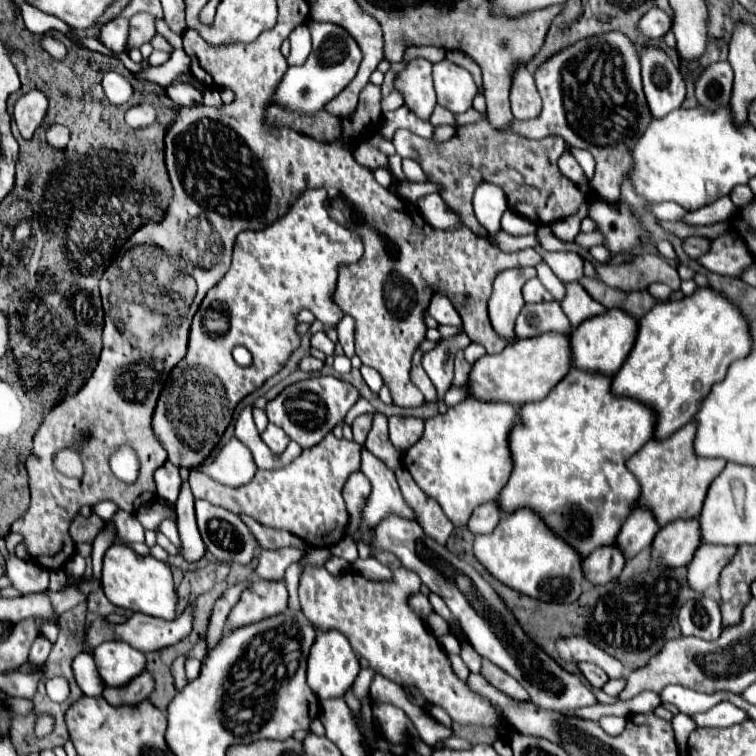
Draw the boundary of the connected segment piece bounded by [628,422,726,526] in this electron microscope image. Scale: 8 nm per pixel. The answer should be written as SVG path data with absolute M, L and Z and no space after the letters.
M688 422L678 432L664 440L646 442L630 460L628 468L638 478L642 486L642 496L638 506L646 506L656 514L660 526L678 518L696 518L702 510L708 486L724 470L724 458L702 458L694 452L696 422Z

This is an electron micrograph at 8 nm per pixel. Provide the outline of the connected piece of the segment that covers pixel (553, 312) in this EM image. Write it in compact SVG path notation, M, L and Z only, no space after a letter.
M558 302L524 304L516 318L516 336L530 338L544 332L566 332L570 322Z

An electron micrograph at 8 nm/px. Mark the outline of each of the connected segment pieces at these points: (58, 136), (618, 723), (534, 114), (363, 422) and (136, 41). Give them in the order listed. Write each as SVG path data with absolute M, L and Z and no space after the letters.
M52 124L46 130L46 142L54 148L54 150L64 150L70 140L69 129L62 124Z
M602 716L600 718L600 726L602 726L602 730L606 734L618 736L624 730L624 726L626 726L626 718L620 718L620 716Z
M518 66L514 70L510 102L512 102L512 114L514 114L516 120L538 118L538 114L542 112L540 94L538 94L534 78L526 70L526 66Z
M364 414L364 416L358 416L354 426L352 426L352 432L354 432L354 440L362 446L364 440L366 440L366 434L370 432L370 426L372 426L372 416L370 414Z
M138 12L130 18L130 36L128 36L128 48L142 46L144 42L150 42L156 34L154 26L156 18L148 12Z

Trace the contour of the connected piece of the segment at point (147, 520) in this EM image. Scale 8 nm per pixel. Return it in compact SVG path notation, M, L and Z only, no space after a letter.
M157 500L142 505L135 514L138 521L147 530L158 530L160 522L165 519L175 521L175 508L168 507Z

